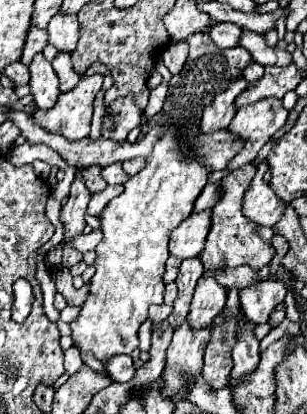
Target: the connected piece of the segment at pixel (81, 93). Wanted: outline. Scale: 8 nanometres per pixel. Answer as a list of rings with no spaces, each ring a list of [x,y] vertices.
[[[100,73],[82,77],[74,89],[60,95],[56,107],[46,111],[38,109],[34,113],[34,121],[46,131],[60,133],[72,141],[88,137],[92,121],[92,103],[96,93],[102,89],[102,81],[104,75]]]

